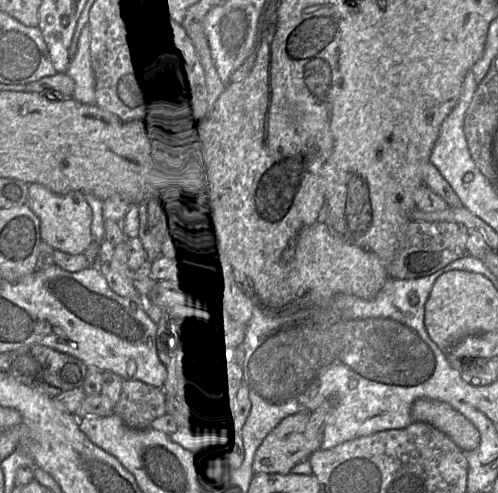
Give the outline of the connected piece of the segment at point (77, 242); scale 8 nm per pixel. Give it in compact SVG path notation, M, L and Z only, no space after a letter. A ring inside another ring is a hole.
M31 183L28 188L27 204L40 220L41 239L54 250L72 255L83 254L93 241L93 209L87 194L74 191L60 195L38 183Z

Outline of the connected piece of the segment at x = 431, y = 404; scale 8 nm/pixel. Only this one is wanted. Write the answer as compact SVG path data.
M419 398L411 407L412 421L428 423L445 433L462 451L474 450L480 442L477 428L450 404Z

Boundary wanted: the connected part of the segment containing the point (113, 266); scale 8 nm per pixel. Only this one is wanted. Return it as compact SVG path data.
M127 242L118 244L112 260L102 272L113 292L137 303L148 313L148 308L152 304L146 296L142 296L134 287L136 271L132 270L128 265L127 252Z

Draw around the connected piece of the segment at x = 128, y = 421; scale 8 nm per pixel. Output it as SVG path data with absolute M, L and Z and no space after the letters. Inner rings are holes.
M127 381L114 414L130 428L149 428L154 420L167 414L166 393L140 381Z

